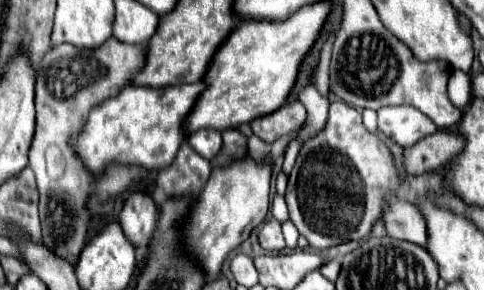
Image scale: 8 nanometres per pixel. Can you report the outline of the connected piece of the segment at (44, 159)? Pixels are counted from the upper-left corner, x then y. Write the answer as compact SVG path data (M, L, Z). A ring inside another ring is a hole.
M110 38L96 50L80 50L70 44L60 44L50 48L38 64L36 134L28 152L28 166L36 174L36 188L40 194L40 242L72 268L76 268L78 256L88 242L88 222L94 218L94 214L86 208L88 198L98 194L100 204L104 204L108 198L124 192L132 180L150 176L144 168L140 168L140 172L132 172L132 166L124 164L108 164L102 174L94 176L86 170L72 148L72 138L84 128L90 110L132 84L134 74L144 68L146 50L146 44L124 44L116 38Z

